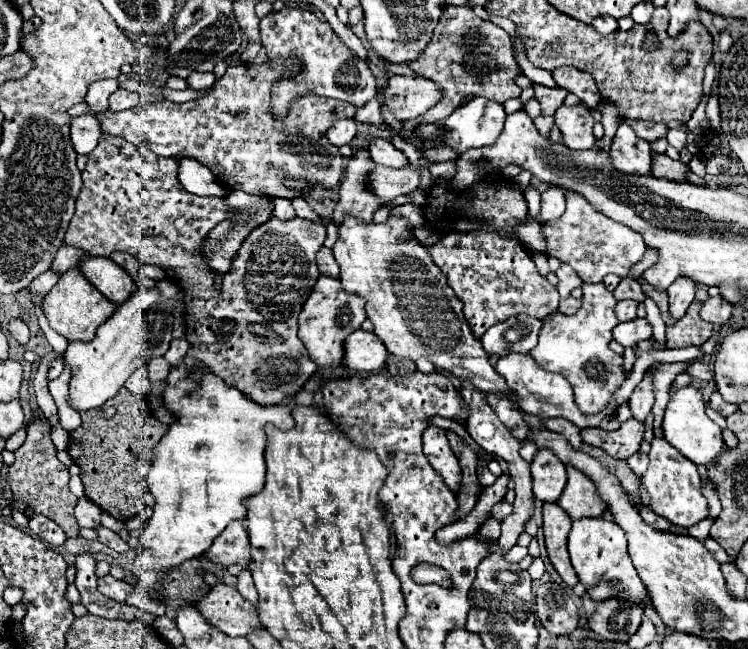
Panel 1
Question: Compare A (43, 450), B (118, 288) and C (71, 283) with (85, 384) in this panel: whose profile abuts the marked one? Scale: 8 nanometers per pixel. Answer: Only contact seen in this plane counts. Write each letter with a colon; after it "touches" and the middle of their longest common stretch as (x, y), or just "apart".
A: apart
B: touches (128, 297)
C: touches (96, 329)

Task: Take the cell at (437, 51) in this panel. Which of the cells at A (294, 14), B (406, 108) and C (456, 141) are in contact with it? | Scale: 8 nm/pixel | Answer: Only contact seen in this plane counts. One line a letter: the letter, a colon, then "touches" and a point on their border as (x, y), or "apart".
A: apart
B: touches (431, 106)
C: touches (438, 119)

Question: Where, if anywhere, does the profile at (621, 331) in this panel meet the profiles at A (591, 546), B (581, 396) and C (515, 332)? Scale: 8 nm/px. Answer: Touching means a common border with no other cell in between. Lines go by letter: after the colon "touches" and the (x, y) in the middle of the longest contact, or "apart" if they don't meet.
A: apart
B: touches (613, 329)
C: apart

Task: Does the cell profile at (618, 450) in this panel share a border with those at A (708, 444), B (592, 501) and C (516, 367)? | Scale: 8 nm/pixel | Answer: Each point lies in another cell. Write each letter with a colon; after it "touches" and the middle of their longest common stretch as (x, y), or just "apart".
A: apart
B: apart
C: touches (589, 426)

